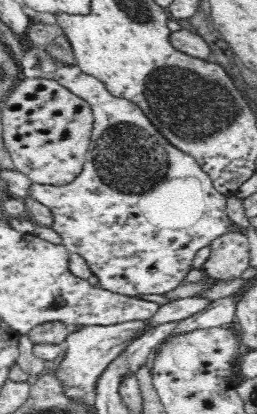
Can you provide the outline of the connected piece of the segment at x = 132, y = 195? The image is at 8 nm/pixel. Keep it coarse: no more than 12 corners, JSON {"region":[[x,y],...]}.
{"region":[[33,46],[94,119],[82,173],[27,196],[103,289],[161,295],[240,228],[135,103]]}

